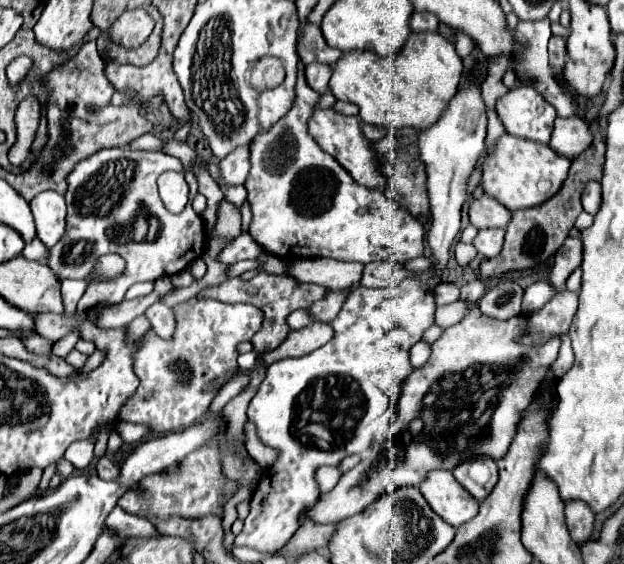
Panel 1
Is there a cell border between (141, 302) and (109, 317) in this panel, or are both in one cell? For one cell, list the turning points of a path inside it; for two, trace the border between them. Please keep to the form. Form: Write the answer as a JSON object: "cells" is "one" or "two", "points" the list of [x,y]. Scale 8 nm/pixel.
{"cells":"one","points":[[127,313]]}

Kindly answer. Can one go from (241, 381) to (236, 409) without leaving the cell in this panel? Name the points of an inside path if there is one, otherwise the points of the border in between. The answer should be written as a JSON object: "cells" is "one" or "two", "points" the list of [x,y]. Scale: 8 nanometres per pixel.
{"cells":"two","points":[[221,413],[224,410],[224,407],[232,399],[234,399],[236,395],[240,395],[240,393],[242,393],[242,391],[249,385]]}

